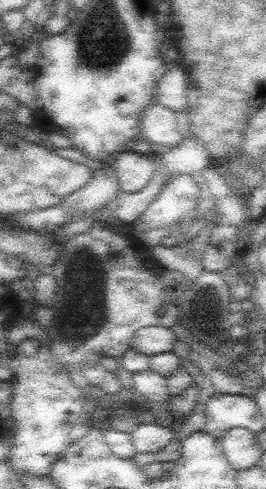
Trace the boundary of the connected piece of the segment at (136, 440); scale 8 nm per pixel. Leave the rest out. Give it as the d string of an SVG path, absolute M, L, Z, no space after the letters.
M157 423L140 424L130 436L137 454L158 453L176 439L171 427L160 426Z

